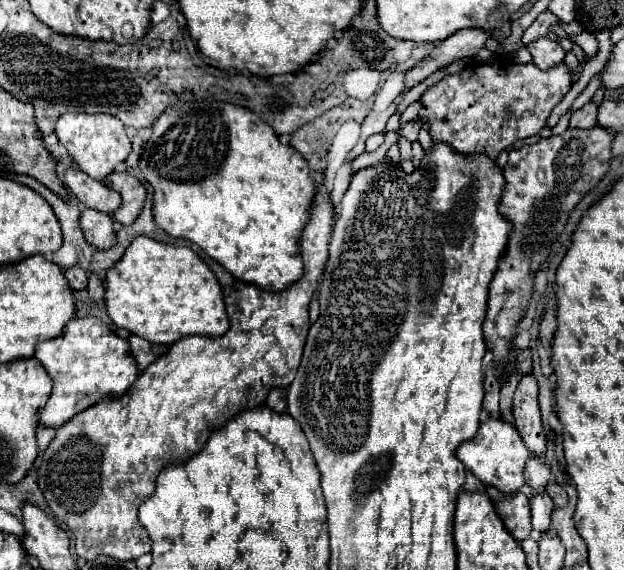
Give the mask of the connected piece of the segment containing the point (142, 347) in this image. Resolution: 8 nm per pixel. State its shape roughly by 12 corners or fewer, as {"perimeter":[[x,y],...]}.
{"perimeter":[[136,334],[128,336],[140,372],[168,346],[150,344]]}

